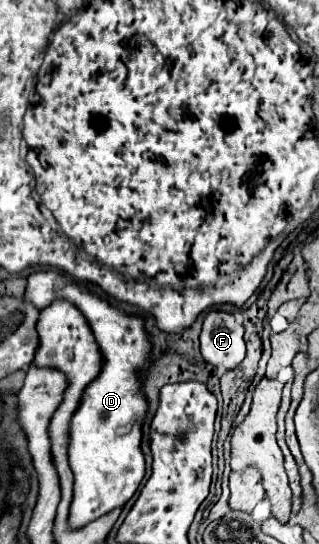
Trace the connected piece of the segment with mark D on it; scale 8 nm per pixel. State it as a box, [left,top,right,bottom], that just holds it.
[25,270,153,528]

